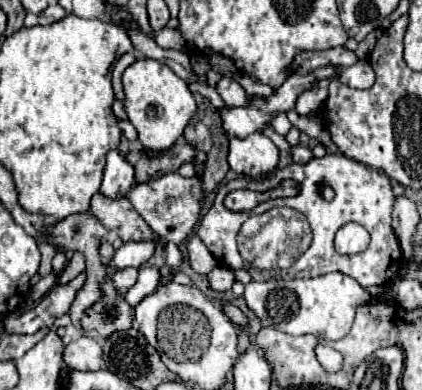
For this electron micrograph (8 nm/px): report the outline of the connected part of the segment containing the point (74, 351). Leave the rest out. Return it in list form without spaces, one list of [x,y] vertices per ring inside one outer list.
[[[82,336],[64,350],[64,362],[72,370],[100,370],[102,368],[102,346],[88,336]]]

